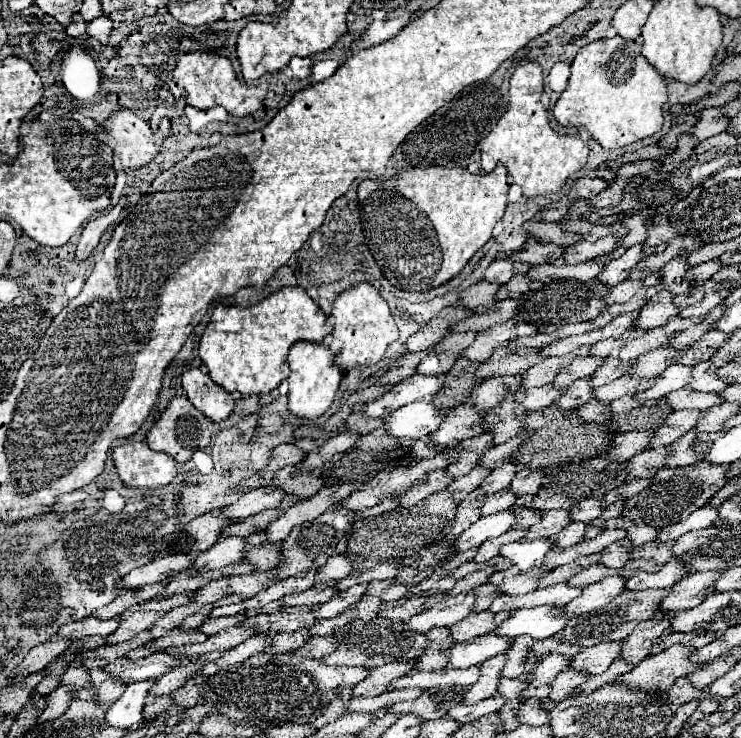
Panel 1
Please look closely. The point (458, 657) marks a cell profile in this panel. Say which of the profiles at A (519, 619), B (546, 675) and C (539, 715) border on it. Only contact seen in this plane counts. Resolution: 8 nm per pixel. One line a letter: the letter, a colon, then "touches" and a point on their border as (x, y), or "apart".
A: touches (501, 635)
B: apart
C: apart

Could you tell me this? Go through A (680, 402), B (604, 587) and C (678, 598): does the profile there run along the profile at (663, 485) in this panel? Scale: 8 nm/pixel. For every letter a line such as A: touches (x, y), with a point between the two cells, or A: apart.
A: apart
B: apart
C: apart

